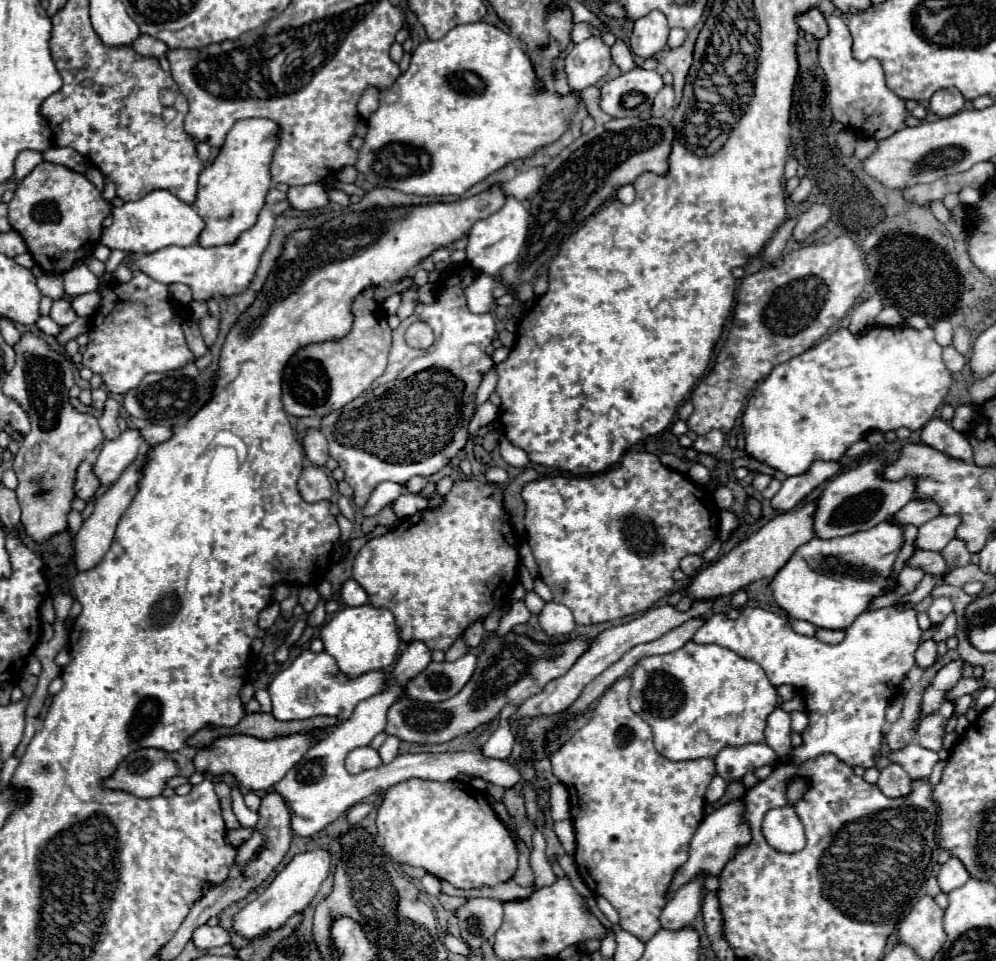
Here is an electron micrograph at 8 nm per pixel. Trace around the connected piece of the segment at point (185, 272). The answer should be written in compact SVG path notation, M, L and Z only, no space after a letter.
M264 208L258 216L258 222L250 230L242 232L234 244L214 246L214 248L204 248L200 244L192 244L186 248L168 246L154 254L134 256L130 262L130 270L142 270L162 284L176 284L176 282L186 284L192 288L196 302L206 302L216 296L232 298L232 296L242 294L250 286L258 268L260 256L264 248L268 246L272 226L274 226L274 216L268 208Z

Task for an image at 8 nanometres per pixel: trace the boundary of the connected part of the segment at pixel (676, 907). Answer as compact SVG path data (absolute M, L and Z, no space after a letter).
M704 876L684 884L674 898L664 906L660 924L666 930L680 930L680 926L690 926L702 906L702 882Z

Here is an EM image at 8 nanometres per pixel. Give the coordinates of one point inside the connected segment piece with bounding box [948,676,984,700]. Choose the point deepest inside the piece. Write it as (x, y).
(967, 685)

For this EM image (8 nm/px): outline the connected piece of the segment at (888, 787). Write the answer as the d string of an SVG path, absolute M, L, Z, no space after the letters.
M890 764L880 772L878 788L890 798L900 798L900 796L908 796L912 792L912 780L902 766Z

